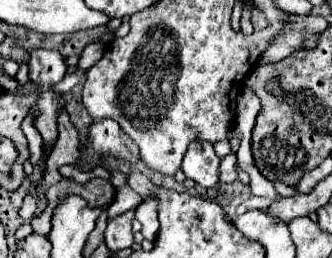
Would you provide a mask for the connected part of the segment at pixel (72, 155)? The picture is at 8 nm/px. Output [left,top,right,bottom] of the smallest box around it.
[36,107,79,200]

